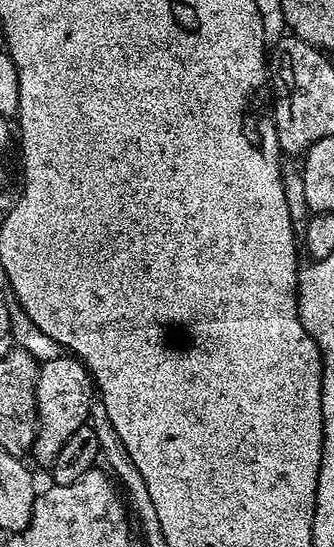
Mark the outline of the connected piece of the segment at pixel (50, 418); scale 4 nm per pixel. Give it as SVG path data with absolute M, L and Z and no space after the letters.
M62 355L49 359L39 366L35 380L35 438L31 444L30 456L43 467L50 467L57 459L65 439L70 439L77 427L88 424L91 413L93 382L86 365L74 355Z

